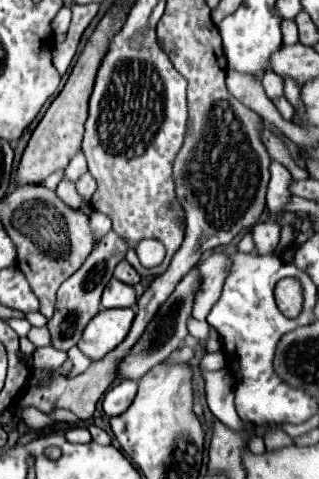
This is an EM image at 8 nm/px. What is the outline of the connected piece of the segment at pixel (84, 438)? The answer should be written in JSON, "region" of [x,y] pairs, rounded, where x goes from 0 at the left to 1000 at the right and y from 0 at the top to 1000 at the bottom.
{"region":[[[229,889],[229,898],[204,902],[204,914],[216,923],[285,923],[285,906],[266,889]]]}

